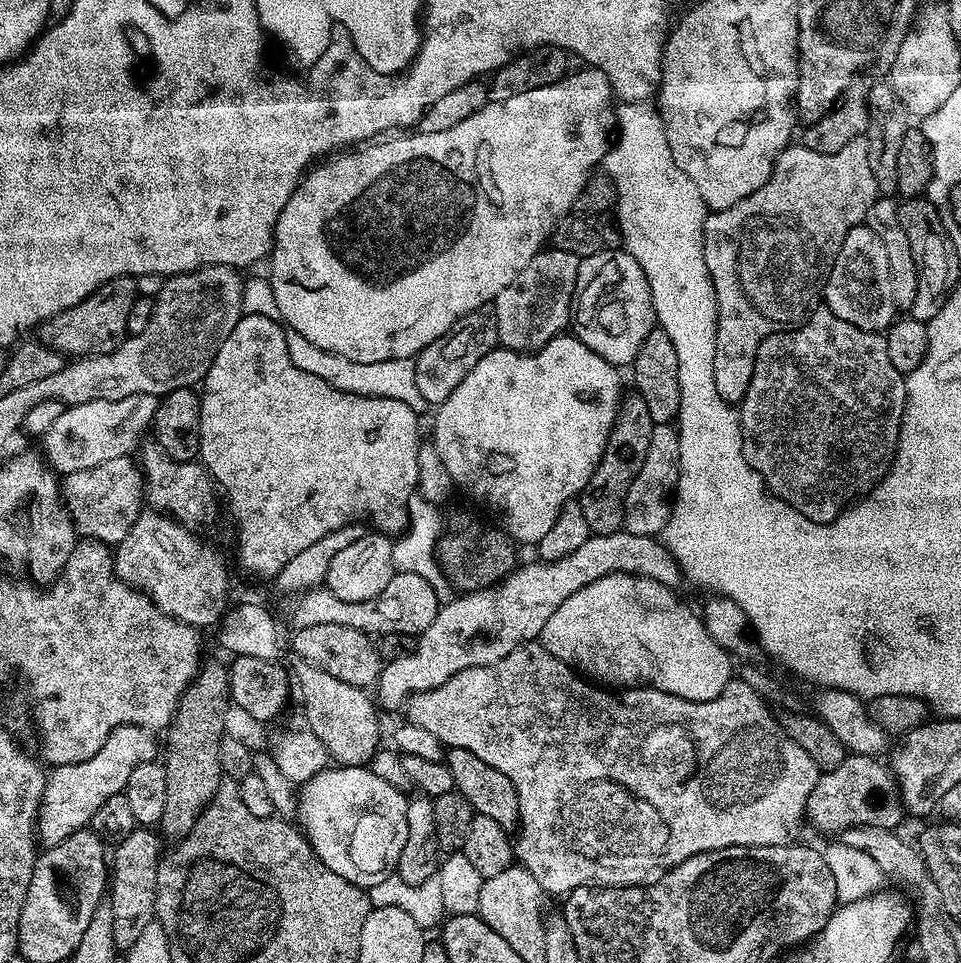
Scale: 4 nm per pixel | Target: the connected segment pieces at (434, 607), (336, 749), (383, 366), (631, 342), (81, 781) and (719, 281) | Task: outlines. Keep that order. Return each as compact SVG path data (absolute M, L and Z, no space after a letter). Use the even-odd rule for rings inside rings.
M397 572L392 577L390 586L378 594L378 598L366 598L366 602L342 602L342 598L334 598L334 594L326 586L313 588L303 593L300 605L293 614L293 625L296 628L306 626L350 626L354 630L362 630L369 634L401 632L410 638L419 637L420 633L434 622L437 612L442 607L442 600L436 597L433 581L422 578L418 574Z
M300 662L300 663L297 663L297 665L298 666L296 668L296 672L294 668L294 680L295 680L295 683L296 683L296 680L298 683L300 683L300 700L302 703L304 703L305 722L303 723L306 725L306 728L309 731L316 734L318 738L322 740L322 745L324 745L324 747L328 751L329 757L331 757L331 759L335 761L337 765L343 766L345 768L363 768L365 766L371 765L372 758L373 756L376 755L378 749L381 747L381 744L380 744L380 720L378 717L376 717L377 705L374 703L374 700L373 700L374 705L372 705L372 700L370 697L368 697L369 693L365 691L365 689L363 688L355 688L354 686L350 686L346 682L340 681L339 678L333 678L332 675L326 674L322 670L318 670L317 668L315 668L314 666L310 666L309 664Z
M300 340L298 346L300 347L300 356L298 352L298 359L296 360L298 370L306 370L306 374L314 374L314 378L322 378L322 382L326 382L338 390L349 392L350 394L358 394L359 396L398 398L398 402L406 402L406 406L417 410L424 410L429 407L426 398L422 398L422 394L418 390L418 382L414 382L415 359L407 360L406 358L398 358L390 362L370 362L369 364L363 364L362 362L350 362L350 358L342 358L338 354L322 350L318 346L314 346L314 342Z
M603 249L581 259L574 297L574 335L590 350L617 366L631 365L642 342L657 327L650 286L642 266L627 250Z
M123 724L109 734L102 750L98 750L94 758L86 758L86 762L55 765L47 773L40 810L36 814L34 831L39 843L44 848L53 848L80 828L88 828L94 814L123 793L134 766L157 759L156 740L152 736L155 735L147 728Z
M867 135L854 138L838 154L818 154L796 142L784 148L770 178L754 194L729 208L709 211L704 220L704 261L716 291L716 349L714 384L724 400L744 399L754 374L758 346L770 334L787 332L803 324L822 300L828 271L846 242L846 234L864 223L864 215L878 199L874 174L870 174Z

